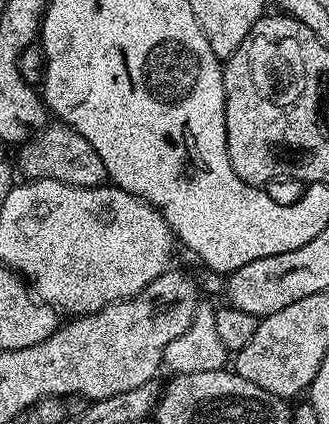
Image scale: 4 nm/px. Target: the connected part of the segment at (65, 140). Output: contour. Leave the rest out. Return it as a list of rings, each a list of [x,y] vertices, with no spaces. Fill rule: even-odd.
[[[48,124],[35,138],[21,143],[17,150],[16,170],[22,173],[23,179],[51,178],[69,186],[100,186],[107,181],[104,160],[100,160],[96,148],[92,148],[92,144],[71,126]]]

